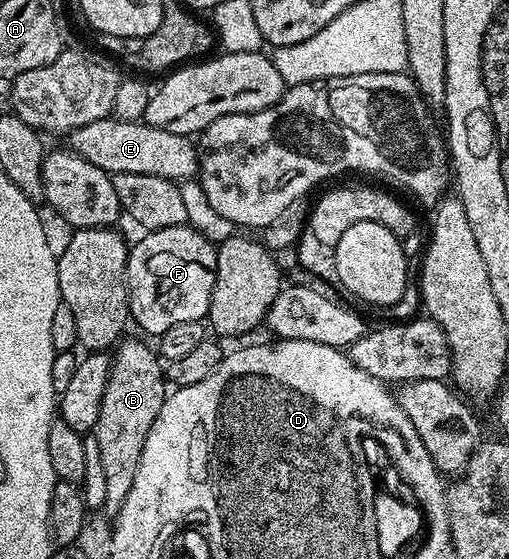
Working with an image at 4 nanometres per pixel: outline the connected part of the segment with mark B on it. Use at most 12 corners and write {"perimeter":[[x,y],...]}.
{"perimeter":[[125,336],[99,408],[104,513],[135,484],[167,397],[156,349]]}

